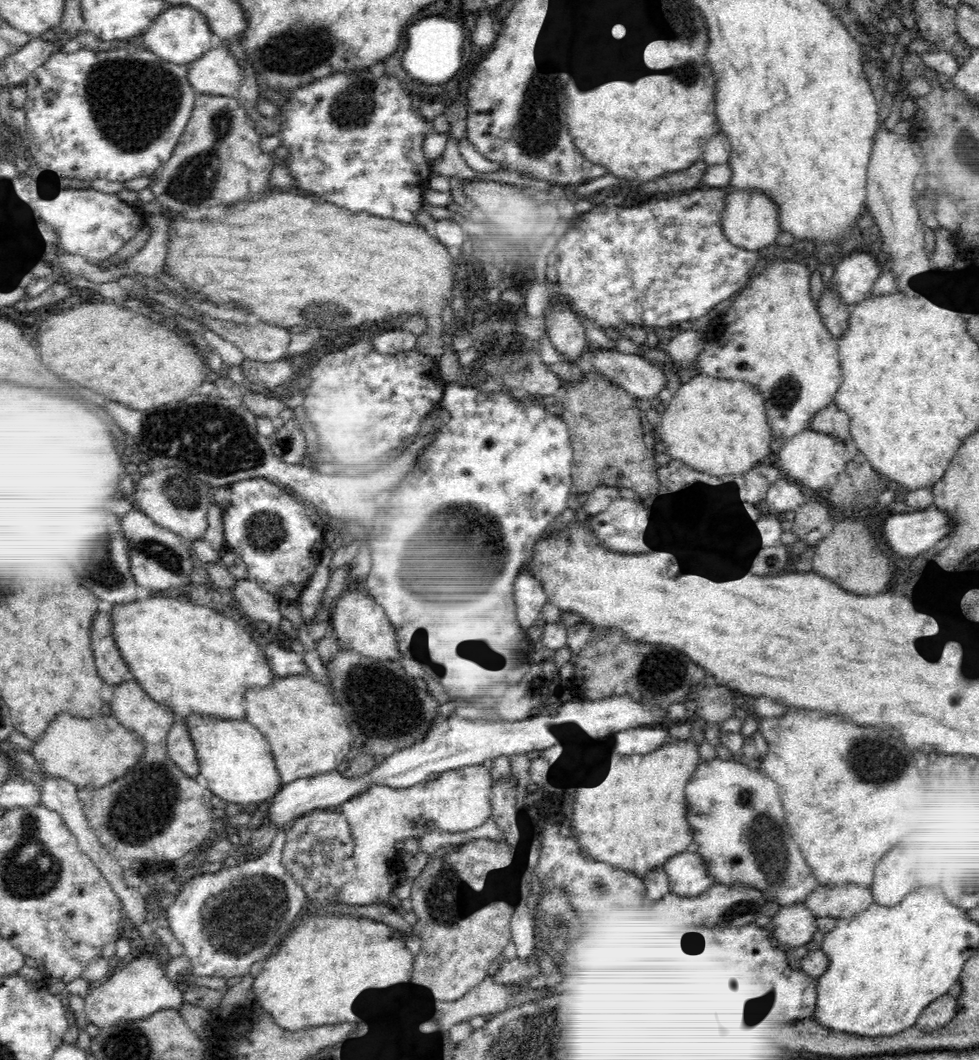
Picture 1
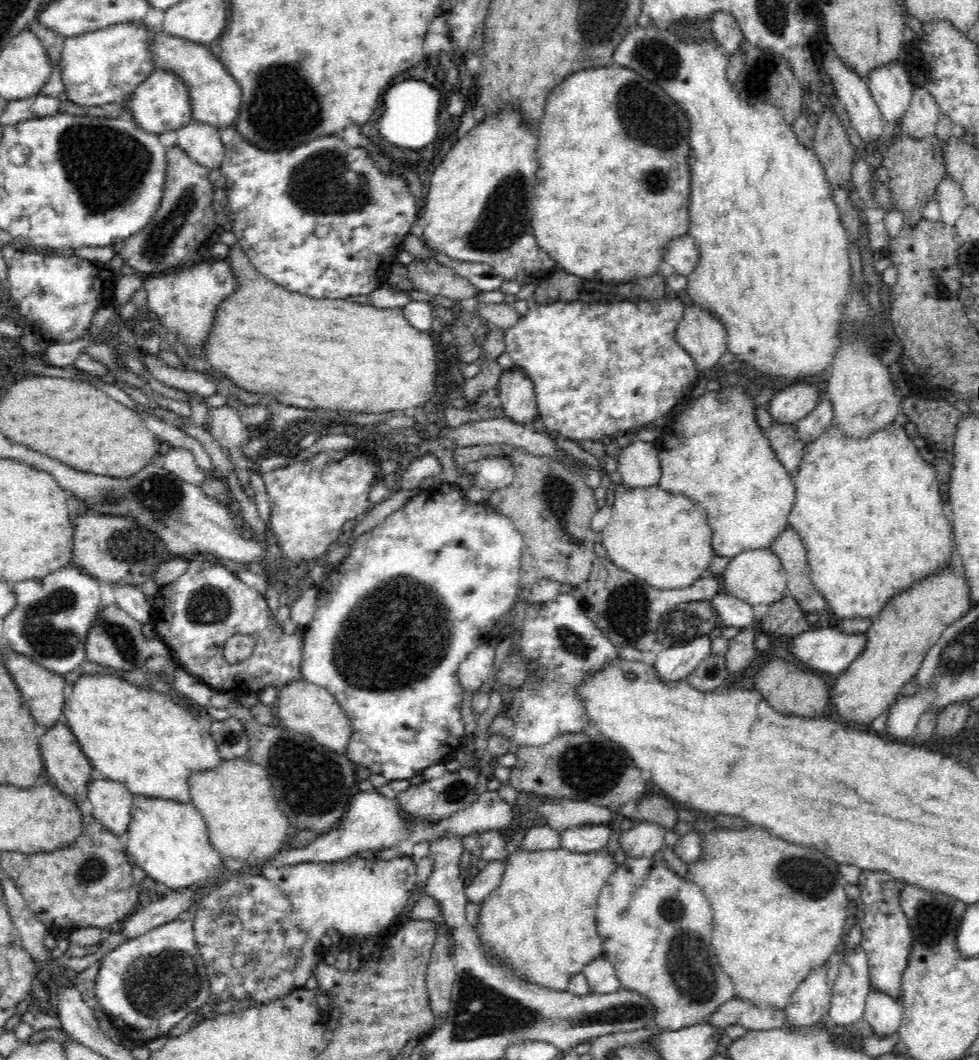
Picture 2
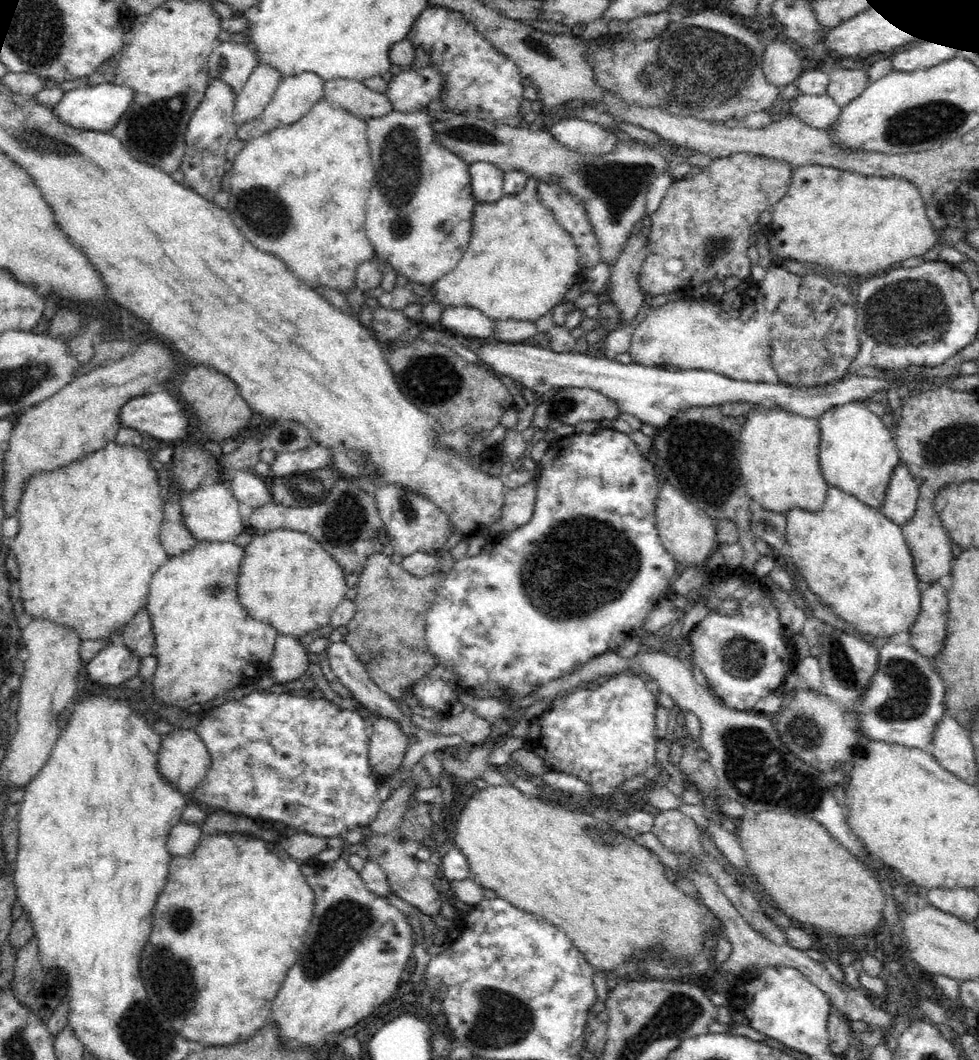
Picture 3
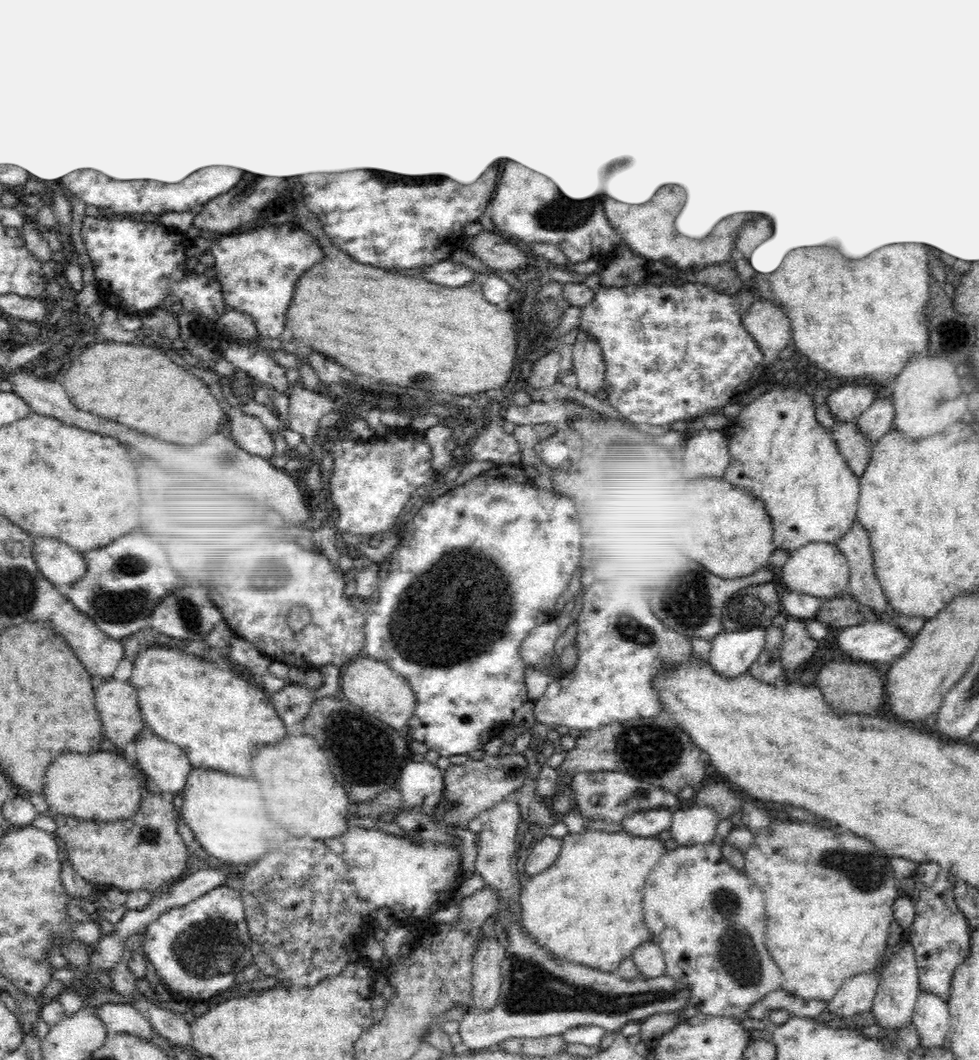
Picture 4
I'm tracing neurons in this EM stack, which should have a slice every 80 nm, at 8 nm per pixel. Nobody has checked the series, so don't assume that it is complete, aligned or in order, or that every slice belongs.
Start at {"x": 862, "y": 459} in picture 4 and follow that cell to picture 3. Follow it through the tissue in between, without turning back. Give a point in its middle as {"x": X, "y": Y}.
{"x": 138, "y": 634}

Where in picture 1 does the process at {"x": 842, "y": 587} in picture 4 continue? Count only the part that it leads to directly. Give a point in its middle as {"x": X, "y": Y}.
{"x": 811, "y": 457}

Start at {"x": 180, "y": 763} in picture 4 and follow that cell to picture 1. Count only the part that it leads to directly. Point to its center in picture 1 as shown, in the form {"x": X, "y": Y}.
{"x": 182, "y": 751}

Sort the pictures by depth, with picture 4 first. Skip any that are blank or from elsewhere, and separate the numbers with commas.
4, 2, 3, 1

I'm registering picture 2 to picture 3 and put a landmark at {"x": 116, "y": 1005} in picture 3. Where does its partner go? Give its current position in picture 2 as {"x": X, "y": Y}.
{"x": 691, "y": 76}

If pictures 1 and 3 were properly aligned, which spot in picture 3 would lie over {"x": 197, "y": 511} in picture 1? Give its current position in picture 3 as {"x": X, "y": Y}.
{"x": 798, "y": 703}

